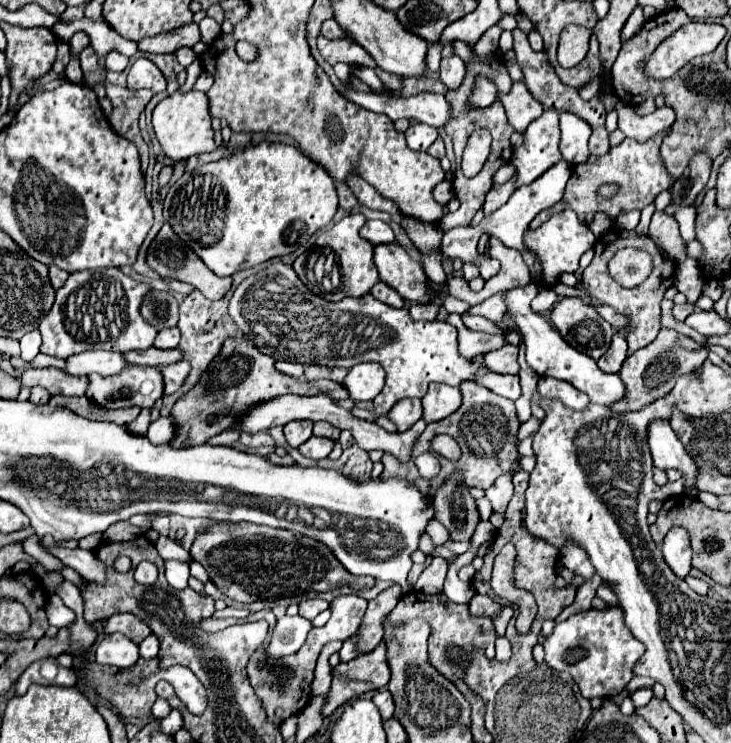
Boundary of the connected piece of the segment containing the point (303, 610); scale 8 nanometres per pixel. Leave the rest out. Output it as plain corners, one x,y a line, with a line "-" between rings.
306,599
300,603
300,615
306,619
314,619
322,611
326,611
328,607
330,607
330,603
324,599

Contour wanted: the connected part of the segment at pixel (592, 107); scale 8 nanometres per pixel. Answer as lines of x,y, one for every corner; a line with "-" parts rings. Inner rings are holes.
514,29
512,35
514,35
514,51
516,51
516,59
518,59
518,65
520,65
522,73
524,73
524,83
526,83
528,91
532,93
532,97
538,99
538,101
540,101
542,105
546,105
546,107
552,107
552,109
556,109
556,111
574,113
574,115
582,117
586,123
590,123
590,127
592,127
590,155
594,155
594,157
604,155
604,153
610,149
610,145
608,145
608,131
606,131
606,127
604,127
606,111
604,111
602,101
600,101
600,99
590,99
590,101
580,99
580,95
576,93
576,89
572,89
572,87
560,83
560,79
556,77
556,73
554,73
552,65
548,63
546,55
544,55
542,51
540,51
540,53
532,51
532,47
530,47
530,43
528,43
528,37
526,37
520,29

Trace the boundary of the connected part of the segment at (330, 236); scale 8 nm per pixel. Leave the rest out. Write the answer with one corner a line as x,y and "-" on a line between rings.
356,213
356,215
348,215
344,217
340,223
336,223
332,229
326,229
318,239
316,239
316,245
318,247
328,247
332,253
336,253
336,261
340,263
340,275
342,275
342,285
338,291
330,291
330,293
322,293
324,297
328,297
330,301
338,301
342,297
348,297
348,295
364,295
368,293
374,283
378,281
378,271
376,271
376,265
372,261
372,243
368,243
366,239
360,237
358,229
366,223
366,217
362,213

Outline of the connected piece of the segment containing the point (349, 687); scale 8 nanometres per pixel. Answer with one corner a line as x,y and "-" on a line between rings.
380,641
368,655
358,655
348,663
340,663
332,671
332,687
326,697
324,717
332,715
340,705
366,691
376,691
390,681
386,659
386,643

